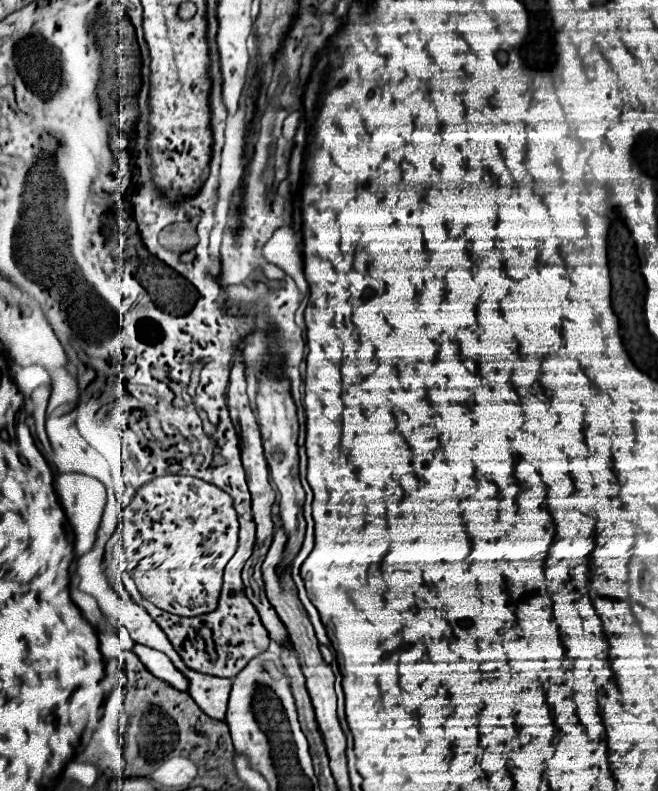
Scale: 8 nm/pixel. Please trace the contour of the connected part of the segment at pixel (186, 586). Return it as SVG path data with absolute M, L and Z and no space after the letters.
M156 477L136 491L130 505L124 509L120 527L124 533L128 573L144 599L180 617L196 617L216 609L224 567L238 547L238 519L228 493L196 477Z

